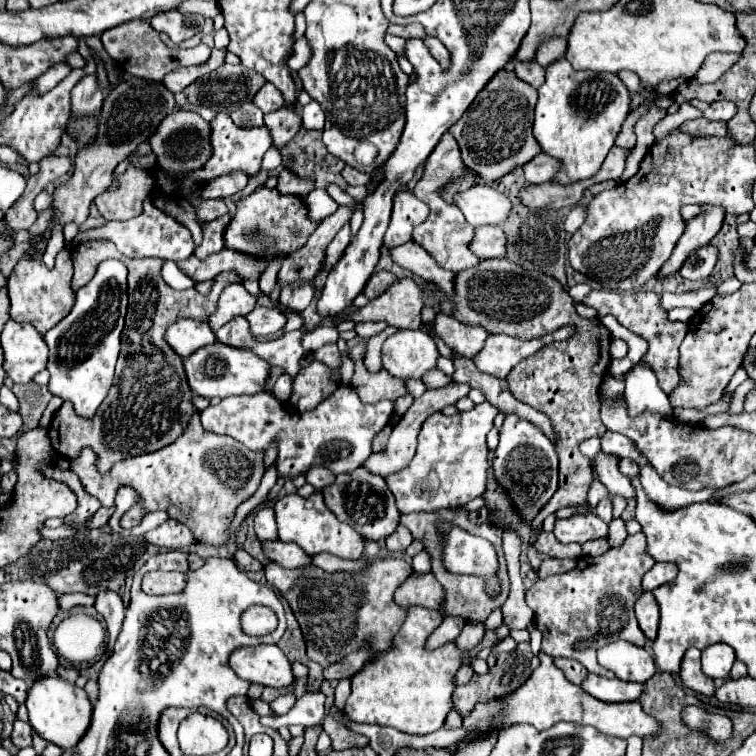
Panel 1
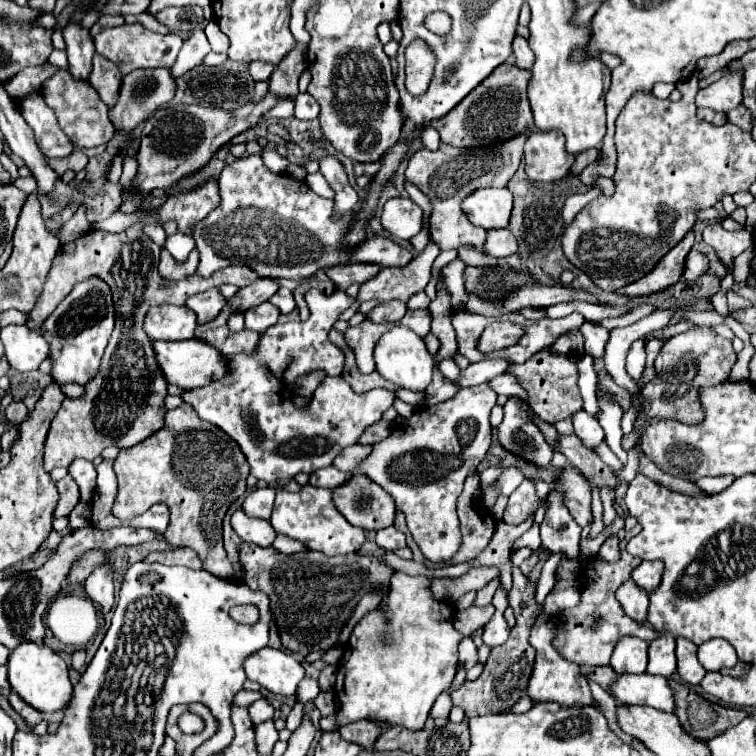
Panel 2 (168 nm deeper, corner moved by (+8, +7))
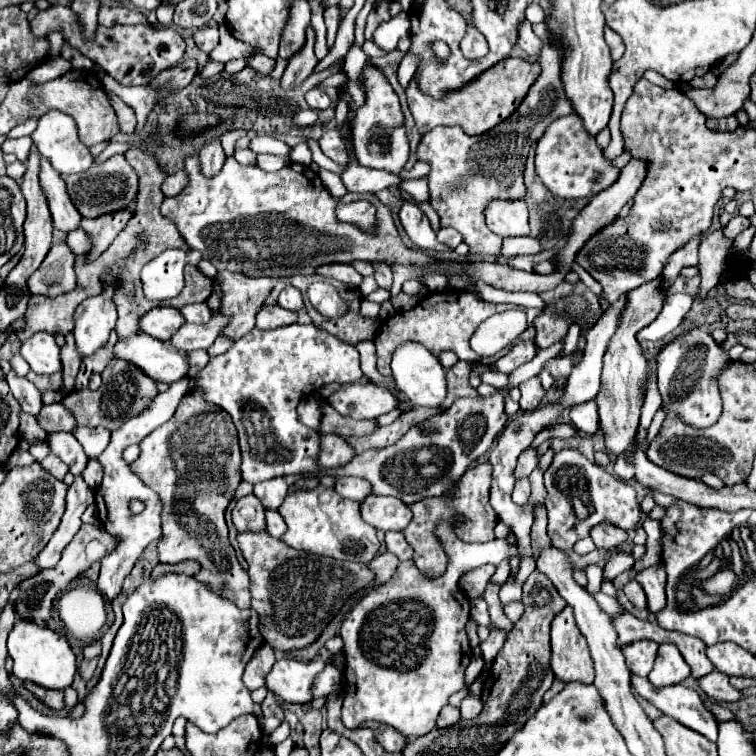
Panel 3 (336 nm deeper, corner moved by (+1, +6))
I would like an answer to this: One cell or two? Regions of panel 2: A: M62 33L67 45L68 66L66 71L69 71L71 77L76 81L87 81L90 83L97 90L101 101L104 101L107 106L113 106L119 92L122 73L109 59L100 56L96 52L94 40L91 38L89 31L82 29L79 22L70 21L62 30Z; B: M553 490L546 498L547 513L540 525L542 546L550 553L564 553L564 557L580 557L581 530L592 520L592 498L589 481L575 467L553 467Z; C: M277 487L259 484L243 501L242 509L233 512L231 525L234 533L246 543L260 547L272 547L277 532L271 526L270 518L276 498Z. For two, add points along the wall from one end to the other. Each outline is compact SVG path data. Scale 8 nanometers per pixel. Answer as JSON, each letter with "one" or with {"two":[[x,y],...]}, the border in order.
{"A":{"two":[[95,51],[91,57],[91,72],[88,76],[88,82]]},"B":{"two":[[553,489],[556,489],[562,495],[564,507],[582,527]]},"C":{"two":[[242,509],[249,516],[269,520]]}}

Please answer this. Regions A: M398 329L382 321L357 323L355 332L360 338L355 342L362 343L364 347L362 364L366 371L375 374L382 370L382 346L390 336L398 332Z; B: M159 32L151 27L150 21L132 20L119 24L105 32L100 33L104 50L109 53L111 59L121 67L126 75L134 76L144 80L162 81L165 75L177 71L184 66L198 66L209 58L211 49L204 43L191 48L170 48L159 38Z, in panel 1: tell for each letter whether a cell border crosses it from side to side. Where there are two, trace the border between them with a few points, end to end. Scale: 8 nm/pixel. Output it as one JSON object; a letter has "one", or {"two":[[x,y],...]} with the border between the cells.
{"A":{"two":[[388,325],[376,335],[360,338]]},"B":"one"}

